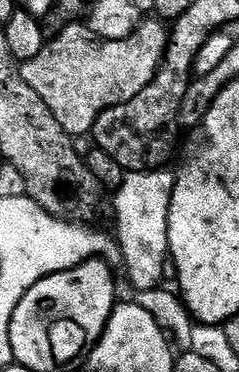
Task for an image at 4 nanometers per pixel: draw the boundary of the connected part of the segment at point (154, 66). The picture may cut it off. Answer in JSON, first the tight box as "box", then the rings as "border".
{"box":[21,18,168,138],"border":[[[158,18],[144,19],[138,30],[129,34],[129,38],[102,42],[93,35],[90,28],[82,23],[70,24],[65,31],[52,35],[44,43],[41,54],[37,54],[37,58],[22,61],[21,71],[25,82],[29,82],[29,86],[33,86],[33,90],[37,90],[37,94],[41,94],[41,102],[45,102],[45,106],[49,106],[53,118],[57,118],[57,122],[61,122],[63,129],[72,138],[80,138],[79,136],[85,135],[86,132],[88,135],[94,129],[97,118],[101,114],[105,114],[107,108],[121,106],[125,102],[137,98],[137,94],[141,94],[141,90],[145,90],[145,86],[149,86],[155,81],[155,75],[163,65],[163,55],[167,53],[168,39],[168,25]]]}

